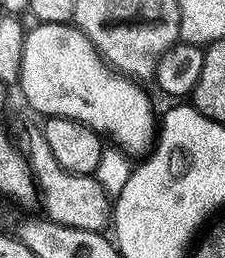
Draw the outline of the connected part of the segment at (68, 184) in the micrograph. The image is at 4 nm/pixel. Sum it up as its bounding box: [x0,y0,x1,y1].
[18,128,113,232]

